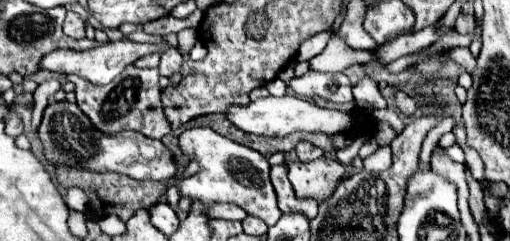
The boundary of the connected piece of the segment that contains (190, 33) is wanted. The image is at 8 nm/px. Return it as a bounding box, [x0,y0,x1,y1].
[178,28,196,54]

